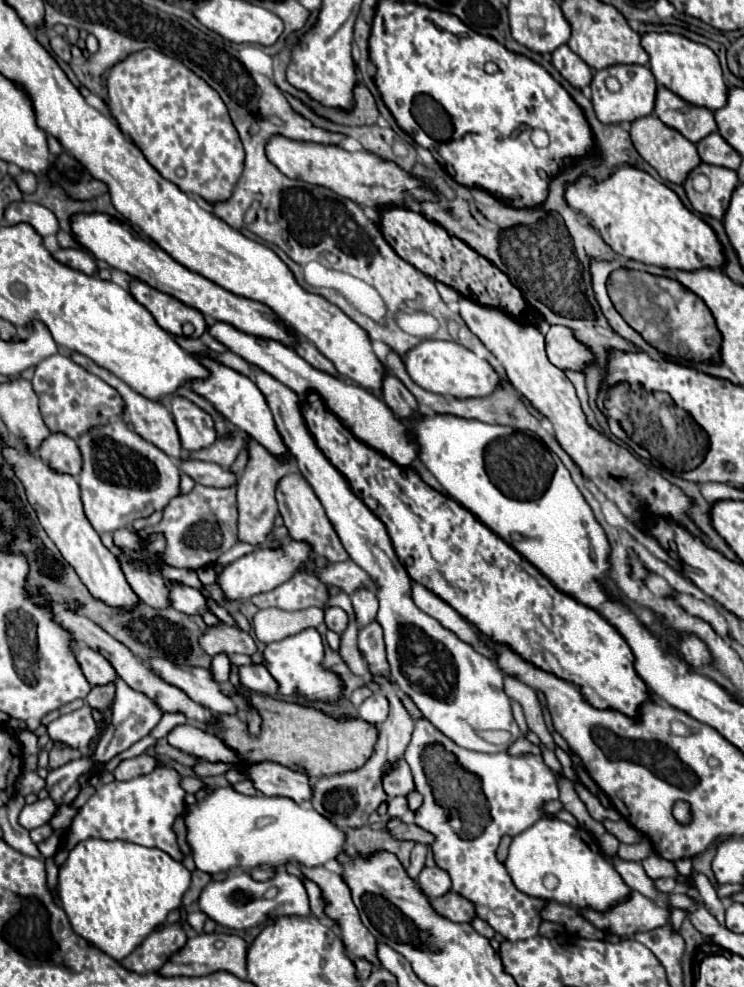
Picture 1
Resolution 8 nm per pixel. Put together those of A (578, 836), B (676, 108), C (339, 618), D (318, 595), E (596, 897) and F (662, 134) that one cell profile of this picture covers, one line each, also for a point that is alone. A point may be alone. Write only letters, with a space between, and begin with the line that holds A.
A E
B
C
D
F

